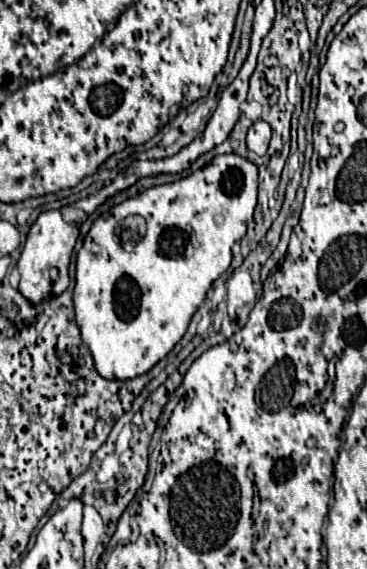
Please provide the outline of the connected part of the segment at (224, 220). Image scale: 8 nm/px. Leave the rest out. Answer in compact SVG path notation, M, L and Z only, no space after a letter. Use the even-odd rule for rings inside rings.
M216 155L206 167L192 175L150 187L136 197L114 205L110 213L98 217L90 227L82 253L76 259L74 309L82 341L88 345L96 371L106 379L134 379L150 371L182 339L188 323L204 301L212 283L230 267L234 241L246 235L246 223L252 219L258 195L258 167L236 155ZM128 215L146 219L146 235L132 251L126 251L116 239L116 225Z

